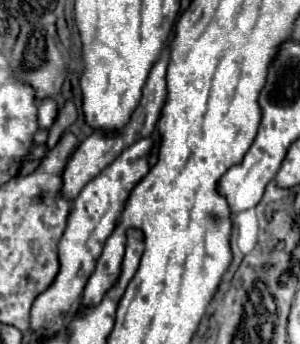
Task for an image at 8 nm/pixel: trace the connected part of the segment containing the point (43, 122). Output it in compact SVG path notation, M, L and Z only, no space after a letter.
M42 100L42 104L38 106L38 128L50 128L56 120L56 102L54 100Z

